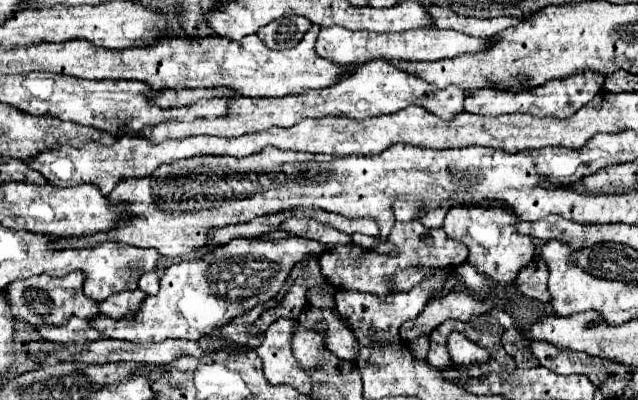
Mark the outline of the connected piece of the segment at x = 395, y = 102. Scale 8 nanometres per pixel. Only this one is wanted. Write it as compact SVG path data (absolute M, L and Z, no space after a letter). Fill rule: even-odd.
M377 58L365 62L353 70L353 74L341 78L337 86L329 86L325 90L303 90L299 94L289 94L281 98L245 98L237 96L229 104L229 116L215 118L215 120L193 120L193 122L163 122L161 126L149 126L141 132L151 142L163 142L167 138L189 138L189 136L221 136L221 138L237 138L261 130L269 130L271 126L289 128L297 124L301 118L323 118L325 114L349 116L349 118L369 118L377 114L391 114L403 110L409 104L419 104L429 108L433 114L445 120L453 120L463 112L463 102L467 98L467 90L459 86L437 88L419 76L405 72L393 66L389 60Z

